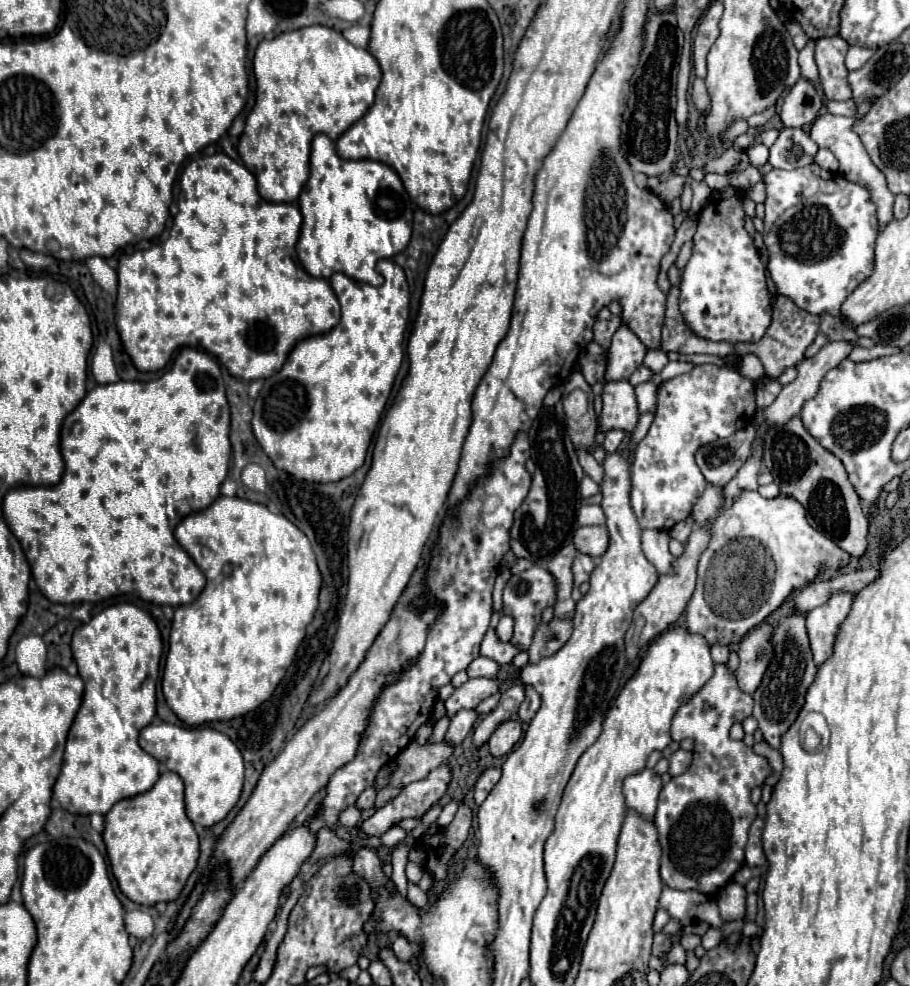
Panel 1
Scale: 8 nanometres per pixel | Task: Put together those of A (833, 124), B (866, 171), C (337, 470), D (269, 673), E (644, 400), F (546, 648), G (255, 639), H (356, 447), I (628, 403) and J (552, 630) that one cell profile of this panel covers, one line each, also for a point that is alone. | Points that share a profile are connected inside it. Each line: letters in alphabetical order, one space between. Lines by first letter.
A B
C H
D G
E
F J
I

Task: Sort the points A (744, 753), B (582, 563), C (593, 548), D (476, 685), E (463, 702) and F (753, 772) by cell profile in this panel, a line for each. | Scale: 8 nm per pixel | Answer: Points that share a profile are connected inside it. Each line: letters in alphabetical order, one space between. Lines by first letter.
A F
B
C
D E

